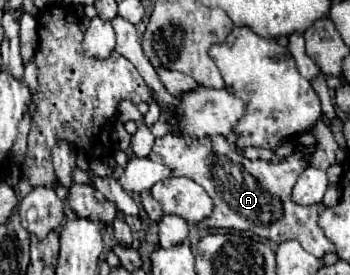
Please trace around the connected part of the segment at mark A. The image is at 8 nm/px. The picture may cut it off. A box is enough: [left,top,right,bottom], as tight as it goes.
[112,16,332,258]

